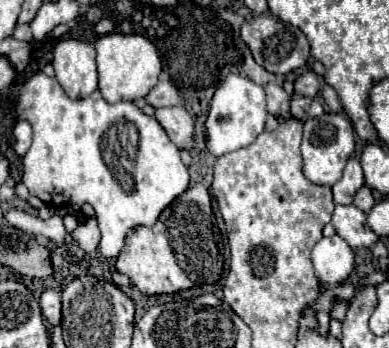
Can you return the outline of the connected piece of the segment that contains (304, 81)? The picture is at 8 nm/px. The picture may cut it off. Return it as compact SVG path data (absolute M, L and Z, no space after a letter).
M310 70L310 72L302 72L296 80L294 80L294 94L298 96L308 96L314 98L320 90L320 82L318 76Z

